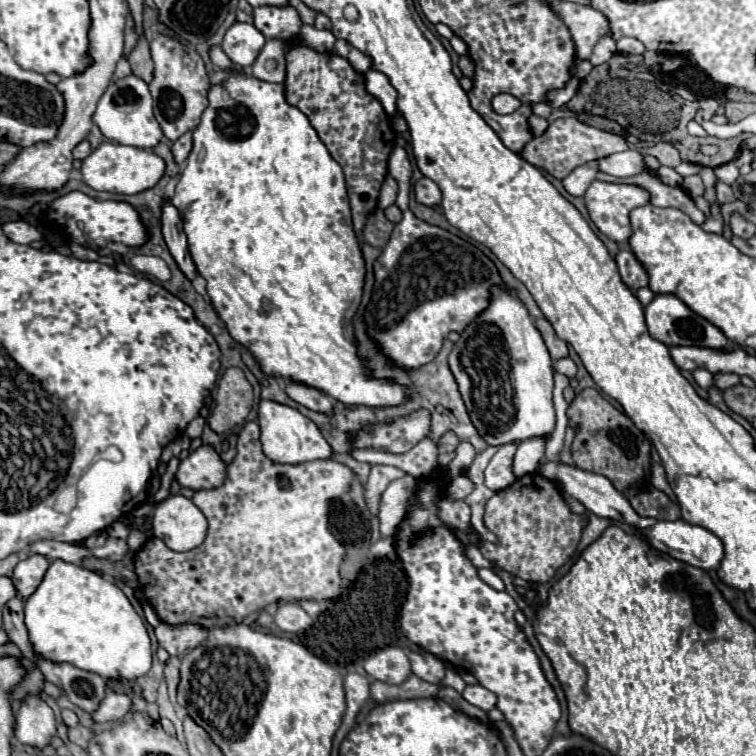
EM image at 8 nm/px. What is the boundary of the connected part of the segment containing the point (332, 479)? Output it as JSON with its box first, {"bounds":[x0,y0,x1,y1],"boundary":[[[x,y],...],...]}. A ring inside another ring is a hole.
{"bounds":[134,423,354,629],"boundary":[[[246,423],[238,435],[238,453],[226,467],[226,479],[216,489],[200,489],[194,493],[194,505],[208,519],[208,535],[204,543],[192,551],[176,553],[162,539],[150,537],[134,557],[134,569],[146,595],[162,623],[168,625],[200,625],[218,629],[240,624],[250,613],[264,611],[270,603],[302,601],[302,599],[334,599],[340,595],[340,563],[344,547],[328,529],[328,501],[348,493],[354,473],[336,461],[318,459],[298,465],[276,463],[262,453],[260,429]]]}

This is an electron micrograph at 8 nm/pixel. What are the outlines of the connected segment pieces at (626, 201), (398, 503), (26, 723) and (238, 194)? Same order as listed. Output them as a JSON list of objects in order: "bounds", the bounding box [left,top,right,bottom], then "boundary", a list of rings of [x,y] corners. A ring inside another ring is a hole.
[{"bounds":[586,181,650,243],"boundary":[[[594,181],[586,195],[586,209],[594,225],[612,241],[626,243],[630,239],[630,209],[650,203],[650,195],[636,185],[616,185]]]},{"bounds":[380,475,416,537],"boundary":[[[406,475],[402,479],[396,479],[388,485],[388,489],[382,495],[380,501],[380,537],[394,537],[398,523],[404,517],[406,501],[416,485],[416,479],[412,475]]]},{"bounds":[16,697,56,749],"boundary":[[[28,697],[16,717],[16,739],[24,745],[42,749],[56,735],[54,711],[40,697]]]},{"bounds":[170,71,406,407],"boundary":[[[226,71],[226,79],[210,85],[208,107],[204,109],[200,123],[192,131],[192,139],[194,139],[194,147],[188,155],[186,169],[182,171],[176,191],[174,191],[174,197],[170,201],[182,215],[184,233],[188,237],[188,249],[194,259],[194,265],[196,265],[198,273],[206,279],[208,297],[210,297],[216,313],[226,323],[232,339],[236,339],[240,345],[250,345],[252,355],[258,359],[258,363],[262,365],[262,371],[268,375],[280,375],[284,379],[294,379],[294,381],[306,383],[310,387],[316,387],[316,389],[332,395],[334,399],[338,399],[346,405],[370,405],[370,407],[400,405],[406,399],[404,387],[390,385],[388,381],[374,381],[372,377],[368,377],[364,363],[356,357],[354,331],[352,331],[350,319],[356,313],[356,307],[360,305],[360,299],[362,299],[366,269],[364,269],[364,259],[362,259],[358,239],[352,229],[352,217],[350,217],[350,205],[348,205],[348,193],[346,193],[342,167],[332,159],[326,145],[320,141],[318,133],[310,125],[308,117],[298,107],[292,107],[286,101],[284,85],[260,81],[244,71]]]}]

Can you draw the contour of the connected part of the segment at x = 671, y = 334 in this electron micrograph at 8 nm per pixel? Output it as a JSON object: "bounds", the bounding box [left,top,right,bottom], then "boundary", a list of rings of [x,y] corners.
{"bounds":[644,293,732,349],"boundary":[[[670,293],[654,295],[654,299],[644,307],[644,315],[646,315],[646,325],[648,325],[650,335],[668,347],[702,345],[702,347],[712,347],[712,349],[732,349],[730,341],[724,337],[724,333],[718,327],[708,323],[704,317],[698,317],[676,295],[670,295]]]}

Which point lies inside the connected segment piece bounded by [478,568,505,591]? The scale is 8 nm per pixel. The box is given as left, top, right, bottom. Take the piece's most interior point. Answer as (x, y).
(487, 575)

